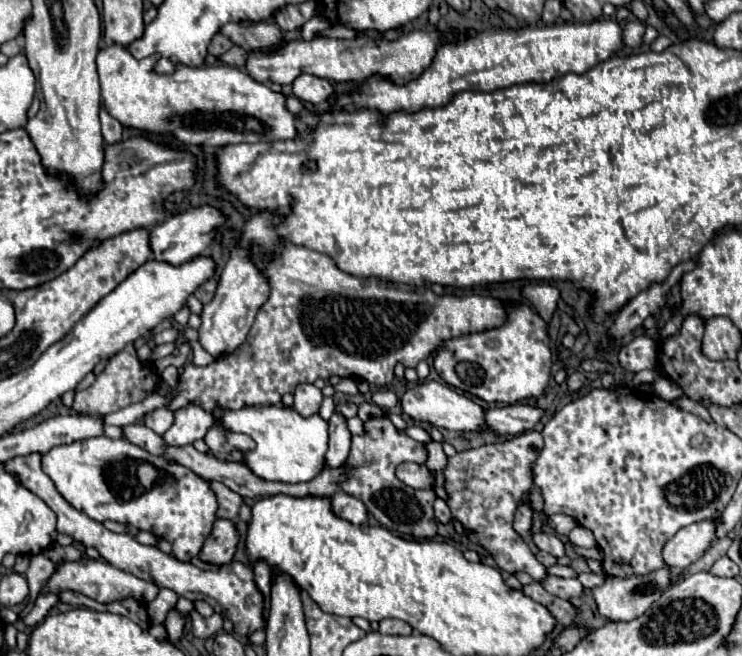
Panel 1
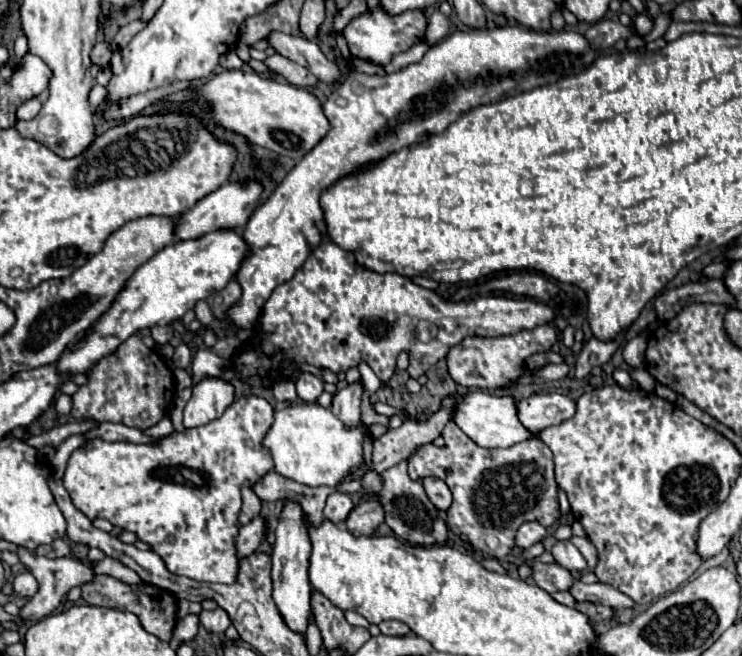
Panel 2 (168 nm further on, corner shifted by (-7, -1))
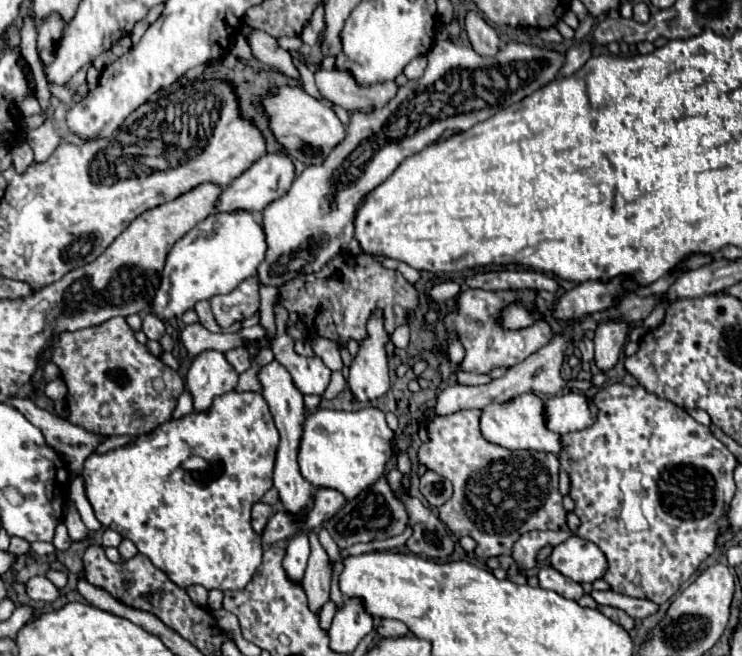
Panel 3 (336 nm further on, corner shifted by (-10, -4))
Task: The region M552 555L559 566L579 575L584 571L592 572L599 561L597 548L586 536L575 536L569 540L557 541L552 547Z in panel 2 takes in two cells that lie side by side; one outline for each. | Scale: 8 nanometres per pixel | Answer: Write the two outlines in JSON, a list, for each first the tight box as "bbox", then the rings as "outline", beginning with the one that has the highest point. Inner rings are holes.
[{"bbox":[569,535,599,572],"outline":[[[572,535],[572,538],[569,539],[574,546],[579,548],[579,552],[583,554],[583,558],[587,560],[588,571],[592,572],[595,570],[595,566],[599,561],[599,555],[597,554],[597,548],[592,544],[591,540],[586,536],[575,536]]]},{"bbox":[552,540,588,575],"outline":[[[570,540],[557,541],[552,547],[552,555],[559,566],[563,566],[575,575],[588,571],[587,560]]]}]

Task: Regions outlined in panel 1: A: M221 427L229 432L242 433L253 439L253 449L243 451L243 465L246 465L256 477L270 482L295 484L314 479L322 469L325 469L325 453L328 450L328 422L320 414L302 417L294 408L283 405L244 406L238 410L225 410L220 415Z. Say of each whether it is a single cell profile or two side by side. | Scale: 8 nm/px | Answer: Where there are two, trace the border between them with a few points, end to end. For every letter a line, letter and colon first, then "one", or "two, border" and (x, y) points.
A: one

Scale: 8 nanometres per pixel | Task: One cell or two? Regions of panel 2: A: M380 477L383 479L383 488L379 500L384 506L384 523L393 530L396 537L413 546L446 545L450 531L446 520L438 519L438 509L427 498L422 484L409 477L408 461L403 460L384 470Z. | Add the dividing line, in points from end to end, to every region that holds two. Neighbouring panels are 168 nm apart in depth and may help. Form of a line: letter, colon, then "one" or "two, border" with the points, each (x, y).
A: one

